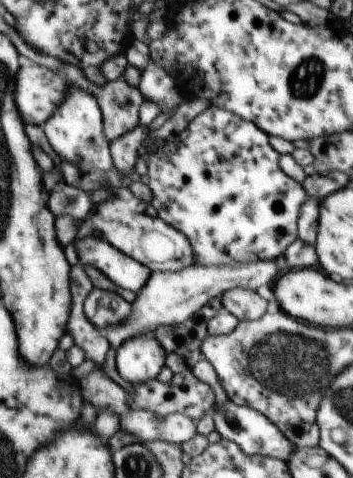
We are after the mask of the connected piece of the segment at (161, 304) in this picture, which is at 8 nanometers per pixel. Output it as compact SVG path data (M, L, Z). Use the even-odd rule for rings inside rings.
M274 261L250 262L239 266L201 266L194 263L176 271L153 272L146 285L135 293L128 319L122 324L104 328L101 333L108 340L109 347L117 348L128 338L152 334L160 326L182 323L208 303L209 299L219 297L227 289L238 286L256 291L261 285L271 285L275 277Z

